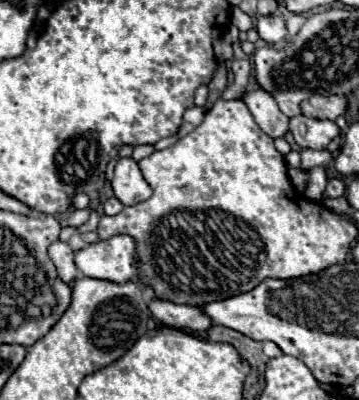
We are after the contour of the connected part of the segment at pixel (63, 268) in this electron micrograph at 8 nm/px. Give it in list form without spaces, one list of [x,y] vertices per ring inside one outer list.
[[[53,242],[49,246],[49,256],[53,260],[53,264],[57,266],[57,272],[61,276],[63,282],[73,282],[77,276],[77,266],[75,266],[75,250],[67,244],[67,242]]]

